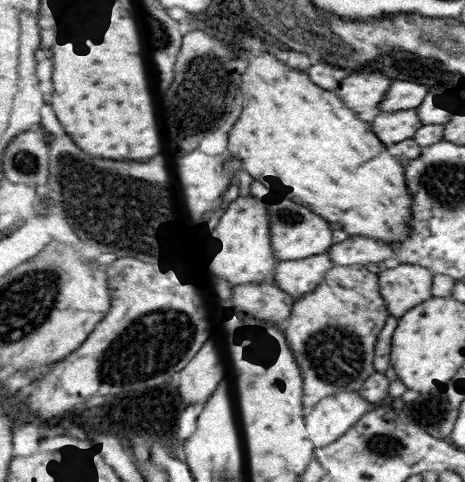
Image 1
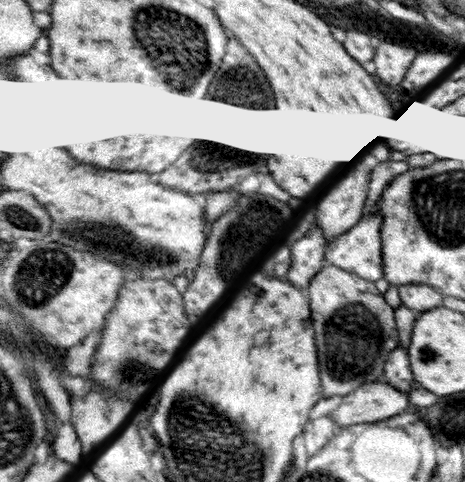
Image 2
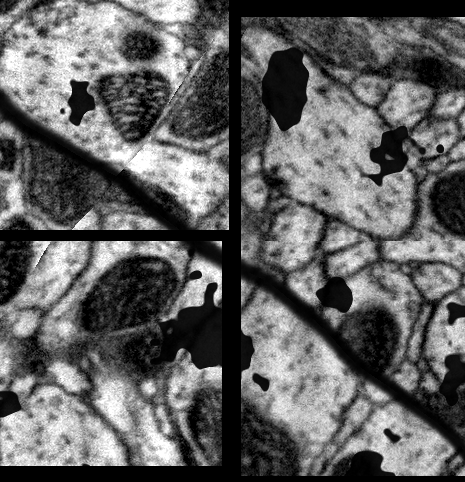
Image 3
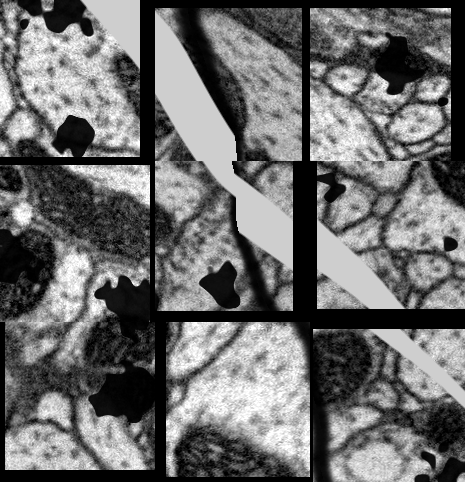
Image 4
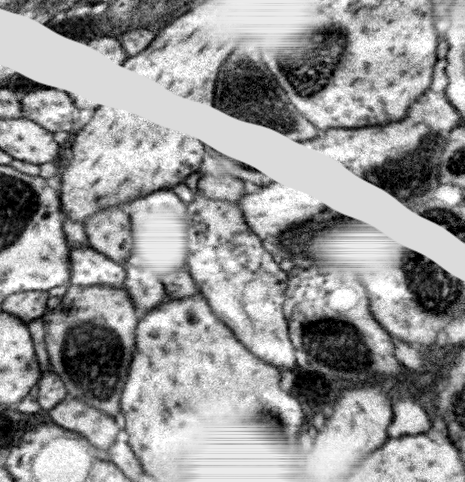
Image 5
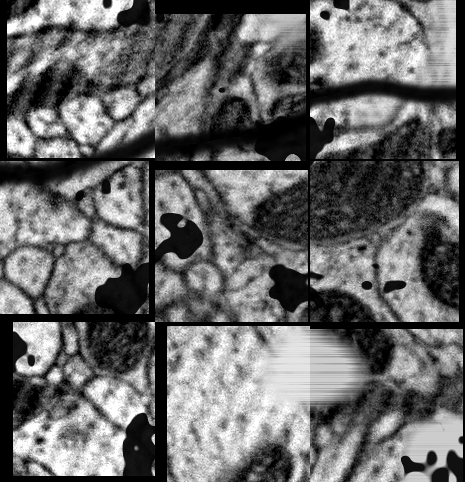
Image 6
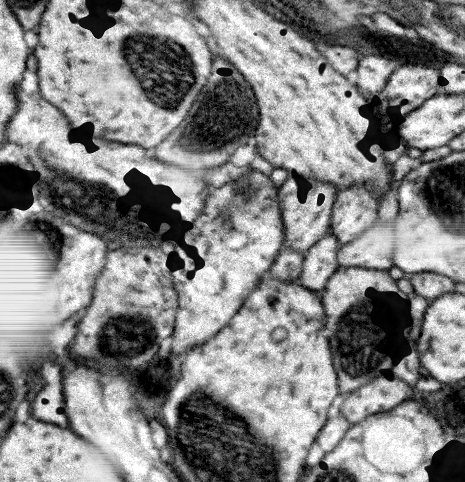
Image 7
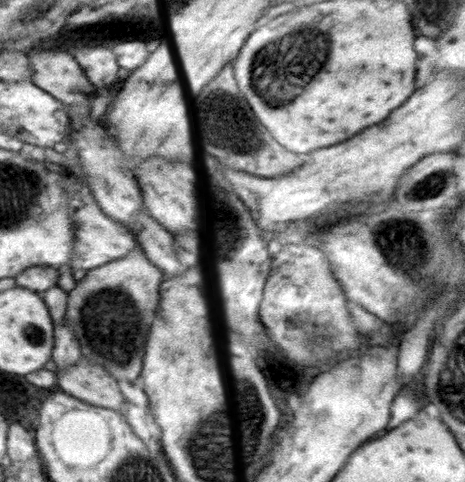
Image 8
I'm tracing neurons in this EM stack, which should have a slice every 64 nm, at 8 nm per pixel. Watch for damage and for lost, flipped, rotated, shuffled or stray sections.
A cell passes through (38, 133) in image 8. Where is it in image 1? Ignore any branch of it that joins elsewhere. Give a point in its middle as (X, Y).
(394, 128)

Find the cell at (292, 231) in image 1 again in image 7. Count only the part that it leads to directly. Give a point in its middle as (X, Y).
(357, 210)

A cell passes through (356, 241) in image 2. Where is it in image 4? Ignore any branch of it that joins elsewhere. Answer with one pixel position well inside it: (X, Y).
(369, 235)

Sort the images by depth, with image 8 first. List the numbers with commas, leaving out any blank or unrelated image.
8, 2, 7, 5, 4, 3, 6, 1

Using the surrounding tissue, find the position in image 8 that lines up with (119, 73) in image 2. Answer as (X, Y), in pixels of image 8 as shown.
(343, 96)

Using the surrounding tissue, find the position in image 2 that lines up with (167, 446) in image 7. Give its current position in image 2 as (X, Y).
(157, 459)

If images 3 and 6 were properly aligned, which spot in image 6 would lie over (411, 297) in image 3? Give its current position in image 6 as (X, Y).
(52, 285)

